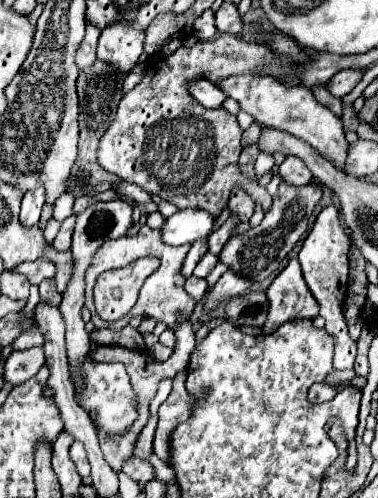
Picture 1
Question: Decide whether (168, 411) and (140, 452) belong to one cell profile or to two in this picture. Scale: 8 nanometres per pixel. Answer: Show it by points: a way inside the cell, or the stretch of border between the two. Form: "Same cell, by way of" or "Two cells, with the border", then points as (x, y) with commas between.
Two cells, with the border (154, 453), (153, 442), (155, 437), (155, 430), (158, 424), (158, 415)

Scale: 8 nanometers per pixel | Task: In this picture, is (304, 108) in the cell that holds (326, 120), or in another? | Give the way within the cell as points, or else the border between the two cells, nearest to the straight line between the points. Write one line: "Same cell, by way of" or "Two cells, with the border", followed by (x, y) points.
Same cell, by way of (315, 115)

